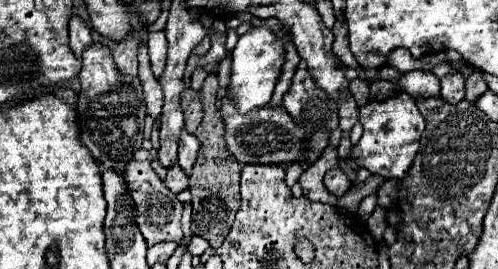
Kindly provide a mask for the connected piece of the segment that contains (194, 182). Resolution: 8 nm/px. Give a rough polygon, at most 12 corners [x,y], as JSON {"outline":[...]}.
{"outline":[[194,165],[192,233],[212,247],[240,207],[240,165]]}

